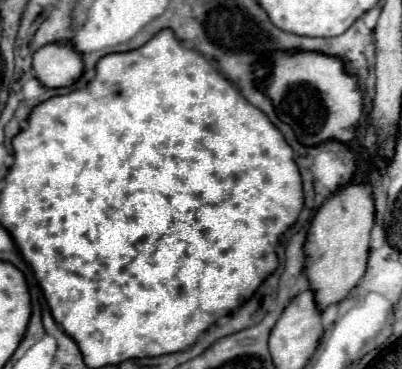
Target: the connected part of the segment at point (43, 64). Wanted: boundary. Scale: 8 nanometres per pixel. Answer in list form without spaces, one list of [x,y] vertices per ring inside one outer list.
[[[50,42],[34,54],[34,74],[48,88],[72,86],[82,72],[82,54],[70,42]]]

